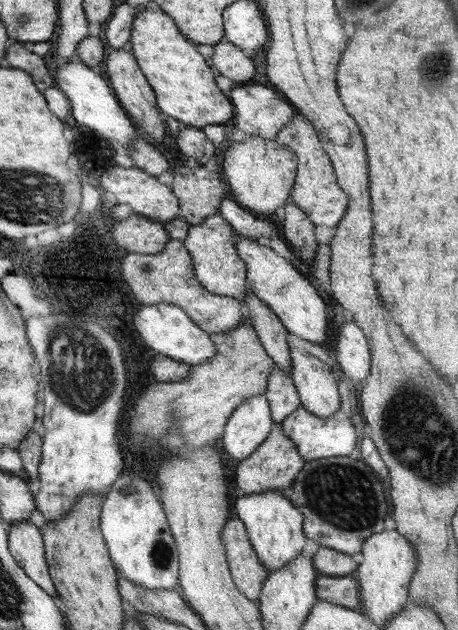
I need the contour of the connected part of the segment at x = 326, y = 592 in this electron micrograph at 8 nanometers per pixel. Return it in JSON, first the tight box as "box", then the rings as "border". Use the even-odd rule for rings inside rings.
{"box":[315,574,361,611],"border":[[[319,574],[315,579],[315,595],[317,599],[325,599],[327,603],[361,611],[360,589],[355,575],[346,577],[330,577]]]}

